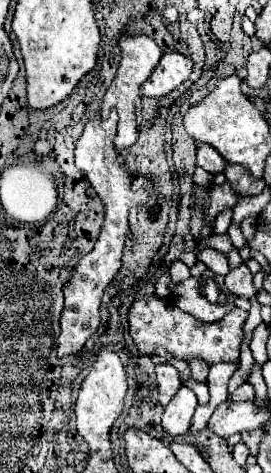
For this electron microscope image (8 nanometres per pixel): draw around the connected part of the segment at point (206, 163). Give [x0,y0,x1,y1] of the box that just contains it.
[196,145,228,175]

